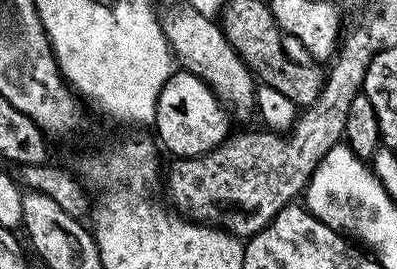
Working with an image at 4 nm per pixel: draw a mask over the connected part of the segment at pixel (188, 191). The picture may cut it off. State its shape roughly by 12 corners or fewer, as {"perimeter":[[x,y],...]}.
{"perimeter":[[342,40],[286,134],[228,134],[165,171],[170,206],[246,241],[345,139],[373,44]]}

